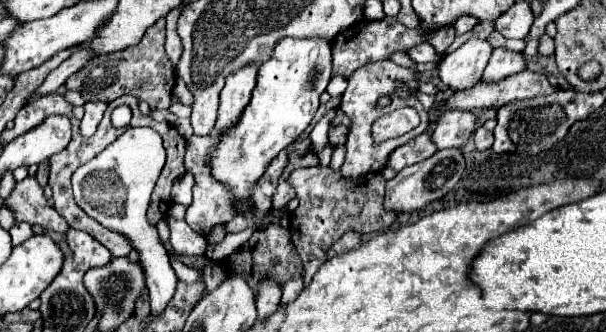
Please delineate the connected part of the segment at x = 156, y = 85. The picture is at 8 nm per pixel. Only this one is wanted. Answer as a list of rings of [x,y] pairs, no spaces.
[[[160,18],[154,26],[146,30],[138,46],[92,58],[86,66],[82,66],[66,80],[66,88],[80,92],[88,102],[112,102],[124,94],[132,94],[138,100],[148,102],[150,108],[168,108],[172,100],[172,88],[176,84],[176,72],[164,52],[164,32],[166,18]]]

